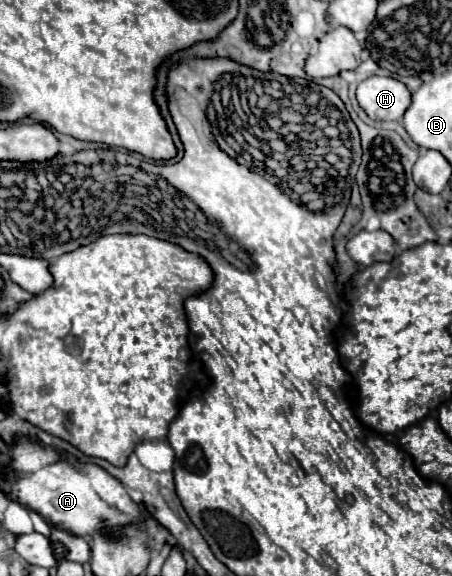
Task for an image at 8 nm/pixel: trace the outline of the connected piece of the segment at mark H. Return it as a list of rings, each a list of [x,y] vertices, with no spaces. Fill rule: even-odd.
[[[369,77],[357,87],[357,101],[375,121],[399,121],[409,107],[411,91],[391,77]]]

